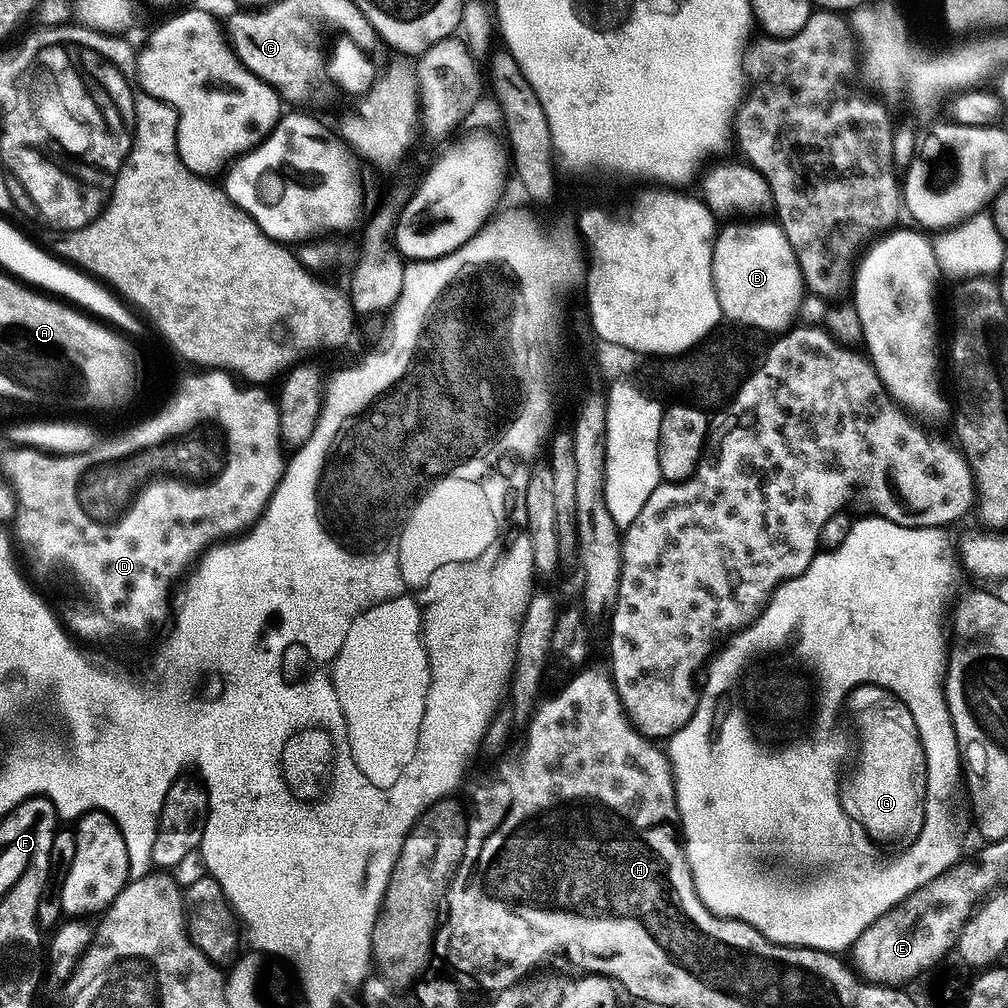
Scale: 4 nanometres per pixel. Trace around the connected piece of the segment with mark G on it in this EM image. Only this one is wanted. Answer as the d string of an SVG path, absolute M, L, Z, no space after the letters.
M866 686L860 691L857 691L854 696L854 701L860 707L860 730L864 734L864 753L860 756L860 769L856 772L856 777L852 781L847 781L846 787L842 792L842 799L844 801L844 809L848 811L852 819L857 820L864 831L874 842L881 842L880 840L889 840L895 842L900 831L914 830L916 833L920 832L924 827L924 787L926 786L926 754L922 746L922 738L918 734L918 726L914 726L914 714L910 714L910 710L898 699L897 696L892 695L887 688L878 688L875 686Z

